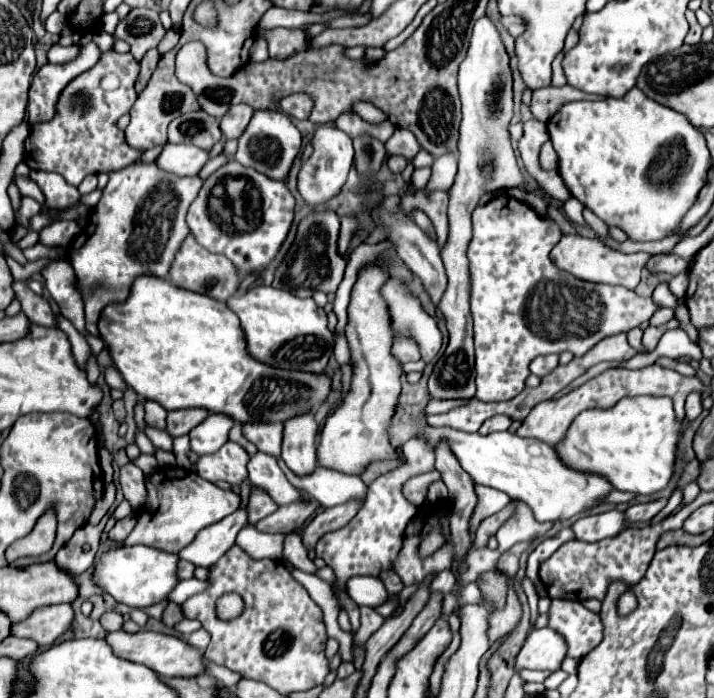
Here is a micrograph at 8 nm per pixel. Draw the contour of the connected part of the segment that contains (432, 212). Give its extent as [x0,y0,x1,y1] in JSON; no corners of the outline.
[401,191,449,249]

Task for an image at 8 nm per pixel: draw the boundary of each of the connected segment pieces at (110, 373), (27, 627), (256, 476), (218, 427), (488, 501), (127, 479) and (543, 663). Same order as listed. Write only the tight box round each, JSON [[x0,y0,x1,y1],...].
[[105,369,127,392],[11,605,75,649],[249,453,297,505],[189,415,235,455],[469,485,511,541],[119,463,145,509],[517,627,567,671]]

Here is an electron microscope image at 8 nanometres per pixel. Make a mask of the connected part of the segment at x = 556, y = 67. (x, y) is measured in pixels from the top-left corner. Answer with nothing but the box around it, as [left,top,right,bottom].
[551,51,565,87]

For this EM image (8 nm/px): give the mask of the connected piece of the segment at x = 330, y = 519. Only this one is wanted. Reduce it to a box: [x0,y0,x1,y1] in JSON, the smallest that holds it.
[301,501,359,549]

